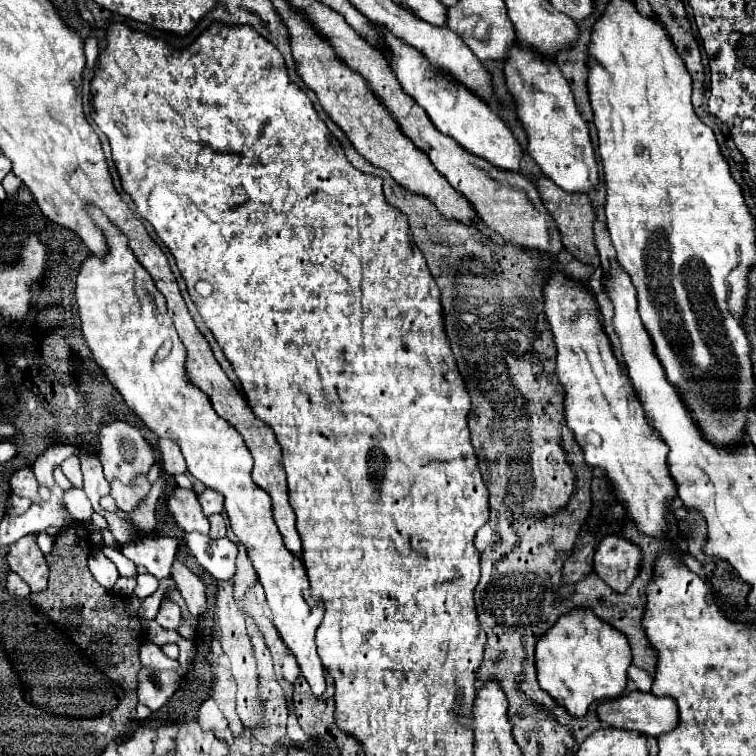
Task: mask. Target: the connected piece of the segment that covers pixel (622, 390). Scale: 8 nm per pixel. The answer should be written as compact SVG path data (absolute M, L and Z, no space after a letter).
M552 273L550 281L544 287L544 307L558 349L556 375L566 389L566 401L564 401L566 423L574 431L574 437L580 443L580 447L584 449L586 463L608 471L616 497L624 503L626 511L630 513L630 517L634 519L634 523L644 535L670 535L670 523L666 515L668 515L670 501L676 497L676 485L672 477L668 477L668 467L666 467L668 447L650 429L640 399L636 395L636 389L630 385L630 379L626 377L626 373L622 371L620 363L614 357L610 339L602 329L596 301L578 283L568 281L562 273Z

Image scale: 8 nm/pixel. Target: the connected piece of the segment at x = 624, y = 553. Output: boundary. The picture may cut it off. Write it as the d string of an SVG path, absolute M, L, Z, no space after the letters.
M608 535L600 541L594 555L594 571L614 591L624 593L634 583L642 565L642 549L624 537Z

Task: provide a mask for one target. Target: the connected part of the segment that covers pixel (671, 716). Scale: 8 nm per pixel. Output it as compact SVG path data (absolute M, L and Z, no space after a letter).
M632 691L628 695L602 701L596 711L598 711L598 719L602 721L602 725L638 731L638 733L644 733L644 735L650 735L650 737L658 737L662 733L668 733L668 731L676 729L676 725L678 725L678 705L676 705L676 701L672 701L672 697L656 697L654 693Z

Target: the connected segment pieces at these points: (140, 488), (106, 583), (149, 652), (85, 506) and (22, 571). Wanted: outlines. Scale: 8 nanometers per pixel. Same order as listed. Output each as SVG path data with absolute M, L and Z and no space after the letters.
M138 477L136 481L132 481L132 485L124 485L122 481L112 481L110 487L112 487L110 495L112 495L116 507L124 513L134 513L138 509L138 505L144 503L150 493L148 477Z
M92 553L90 559L88 559L88 569L92 573L92 577L106 589L112 589L112 585L116 583L118 579L118 569L116 565L104 557L102 553Z
M142 641L140 643L140 663L144 667L152 667L152 669L172 669L178 671L180 663L176 659L166 657L158 645L150 643L150 641Z
M78 487L70 489L68 493L64 493L64 503L66 503L68 511L70 511L78 521L88 519L88 517L92 515L92 505L90 505L86 493L84 493L82 489L78 489Z
M24 535L14 541L8 551L8 565L14 573L18 573L32 591L42 591L48 583L48 567L44 555L38 549L36 535Z

